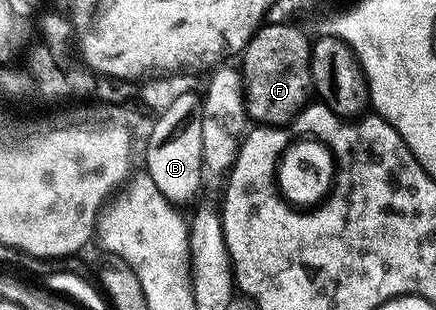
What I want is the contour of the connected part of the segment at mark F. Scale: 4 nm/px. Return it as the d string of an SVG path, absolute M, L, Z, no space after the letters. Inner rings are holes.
M266 23L254 34L240 54L246 116L251 122L286 127L306 108L312 97L311 44L311 38L306 38L294 23Z

